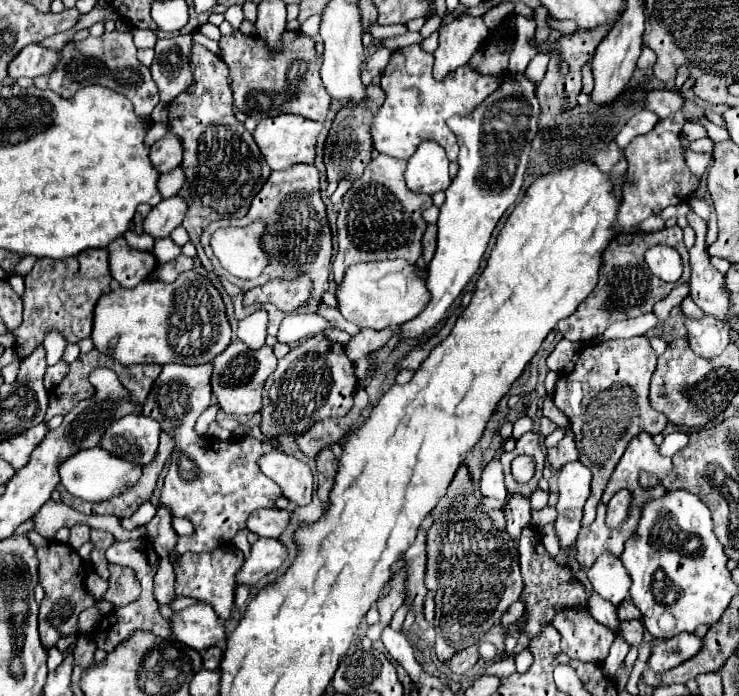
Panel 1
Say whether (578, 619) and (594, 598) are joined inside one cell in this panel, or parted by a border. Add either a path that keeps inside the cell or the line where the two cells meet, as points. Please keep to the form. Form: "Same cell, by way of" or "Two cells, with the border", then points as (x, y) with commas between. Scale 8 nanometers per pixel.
Two cells, with the border (586, 609), (595, 620), (611, 627), (616, 633)

